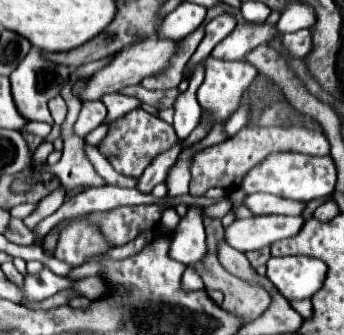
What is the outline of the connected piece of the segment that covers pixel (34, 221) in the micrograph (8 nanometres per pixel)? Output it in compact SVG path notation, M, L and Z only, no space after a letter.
M59 183L57 190L55 190L47 200L41 200L41 202L37 204L37 208L23 220L25 226L27 226L31 232L35 232L37 224L39 224L43 218L47 218L49 214L53 214L61 204L63 204L63 186Z

